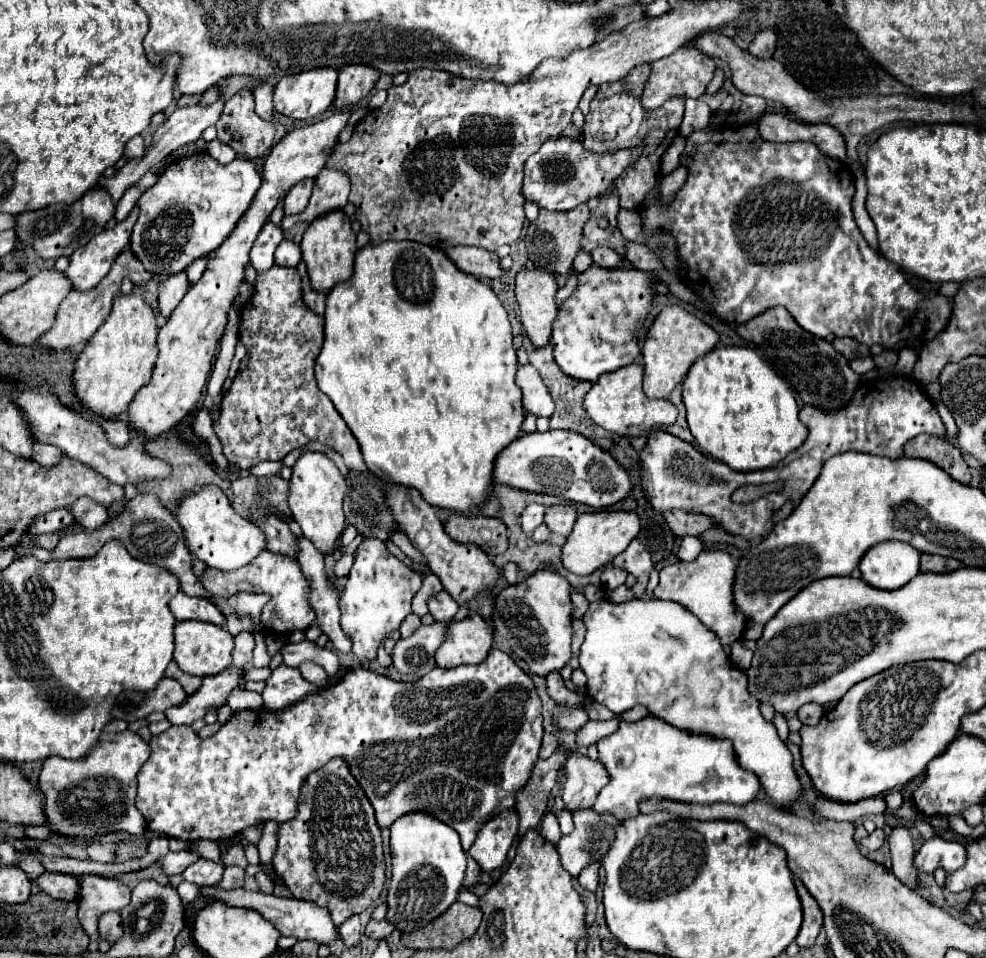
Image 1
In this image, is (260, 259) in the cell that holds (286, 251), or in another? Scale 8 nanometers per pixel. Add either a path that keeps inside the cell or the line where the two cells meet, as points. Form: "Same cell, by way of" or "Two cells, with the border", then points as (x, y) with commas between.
Two cells, with the border (276, 263), (274, 255), (277, 246), (279, 246), (279, 244), (281, 244), (281, 242), (286, 237)

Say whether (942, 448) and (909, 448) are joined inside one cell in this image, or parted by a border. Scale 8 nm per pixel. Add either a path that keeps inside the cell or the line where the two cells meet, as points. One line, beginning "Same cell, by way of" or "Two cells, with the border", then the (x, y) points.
Same cell, by way of (926, 450)

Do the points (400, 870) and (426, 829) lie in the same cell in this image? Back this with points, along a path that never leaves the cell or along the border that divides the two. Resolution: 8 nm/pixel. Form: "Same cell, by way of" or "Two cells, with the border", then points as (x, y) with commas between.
Same cell, by way of (401, 869)

